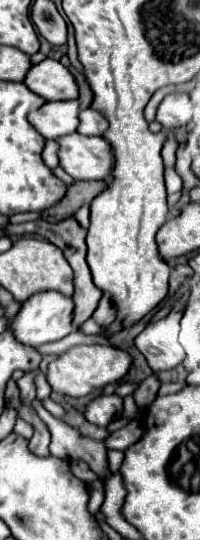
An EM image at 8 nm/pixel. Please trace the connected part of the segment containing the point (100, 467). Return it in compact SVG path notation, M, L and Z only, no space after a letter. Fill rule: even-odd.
M39 399L33 401L33 409L37 411L37 415L41 417L41 421L47 425L49 433L51 433L51 445L49 451L51 455L57 455L65 461L71 459L83 459L95 473L99 479L107 481L109 473L107 473L107 451L105 445L93 439L87 439L83 435L79 435L73 427L69 427L67 423L55 419Z

